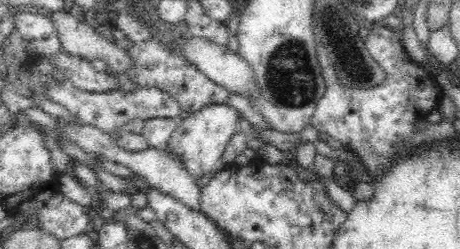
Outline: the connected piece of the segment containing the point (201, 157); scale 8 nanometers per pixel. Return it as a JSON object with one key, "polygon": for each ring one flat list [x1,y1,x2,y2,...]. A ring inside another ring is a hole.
{"polygon":[[227,102,208,105,181,120,181,124,177,126,165,147,171,154,176,154,181,159,183,166,193,176,193,179,201,179,206,174,213,172,215,164,222,158,231,137,238,132,240,117,238,110]]}

